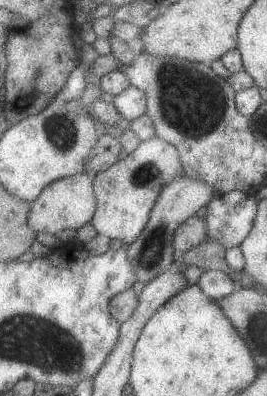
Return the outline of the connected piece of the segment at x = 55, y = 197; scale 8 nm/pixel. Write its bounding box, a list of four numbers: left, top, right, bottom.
[31,172,99,237]

